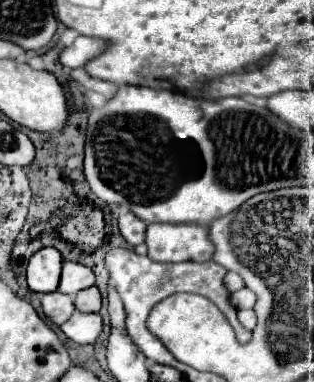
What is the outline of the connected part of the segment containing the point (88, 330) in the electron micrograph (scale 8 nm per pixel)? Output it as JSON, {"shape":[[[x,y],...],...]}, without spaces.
{"shape":[[[75,311],[71,319],[61,325],[61,331],[79,345],[95,343],[101,329],[103,329],[103,321],[99,313],[81,313],[81,311]]]}

